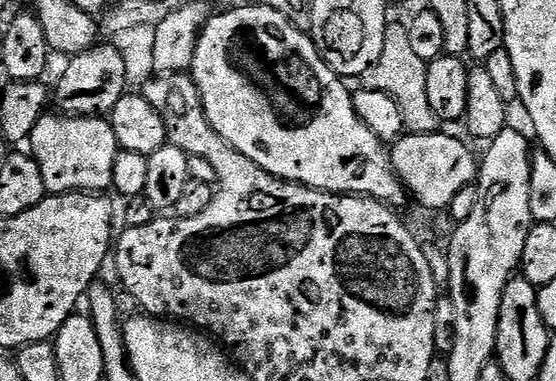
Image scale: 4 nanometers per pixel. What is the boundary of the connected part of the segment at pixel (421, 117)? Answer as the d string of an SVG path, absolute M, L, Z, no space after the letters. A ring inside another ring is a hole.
M404 23L395 24L388 29L387 47L380 65L368 73L368 87L397 99L397 105L403 114L403 122L410 133L436 132L439 128L439 121L435 110L431 110L431 101L427 99L427 70L429 65L423 58L415 55L415 50L411 46L411 34L408 27Z

